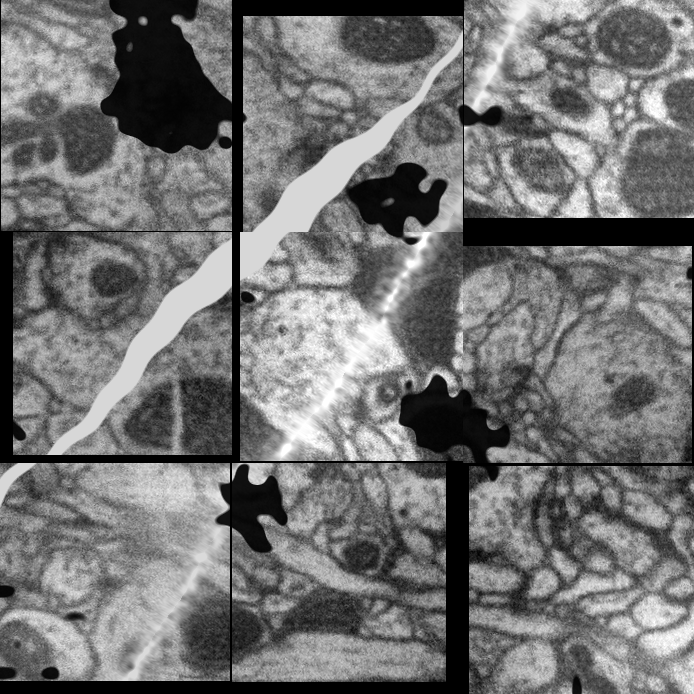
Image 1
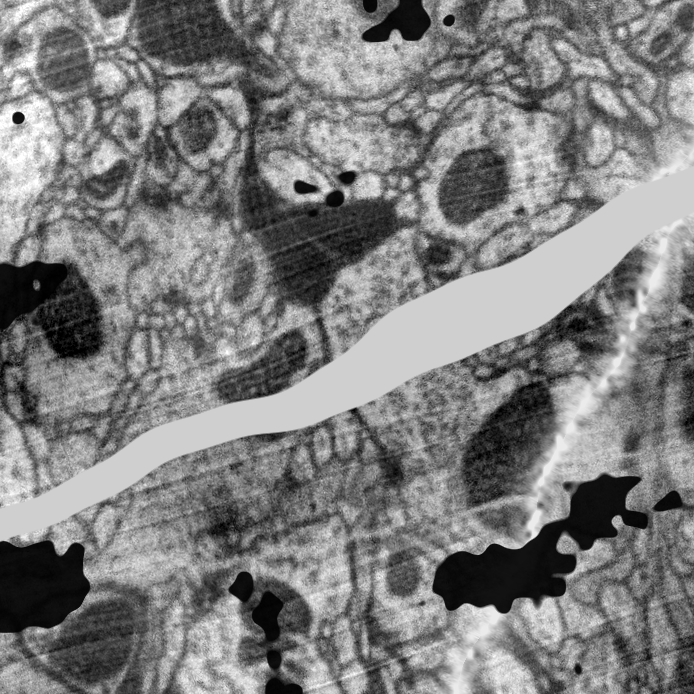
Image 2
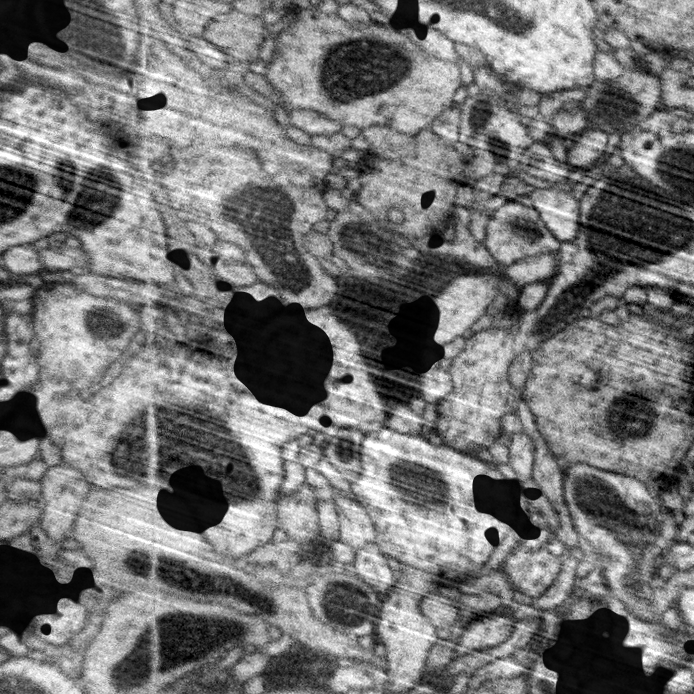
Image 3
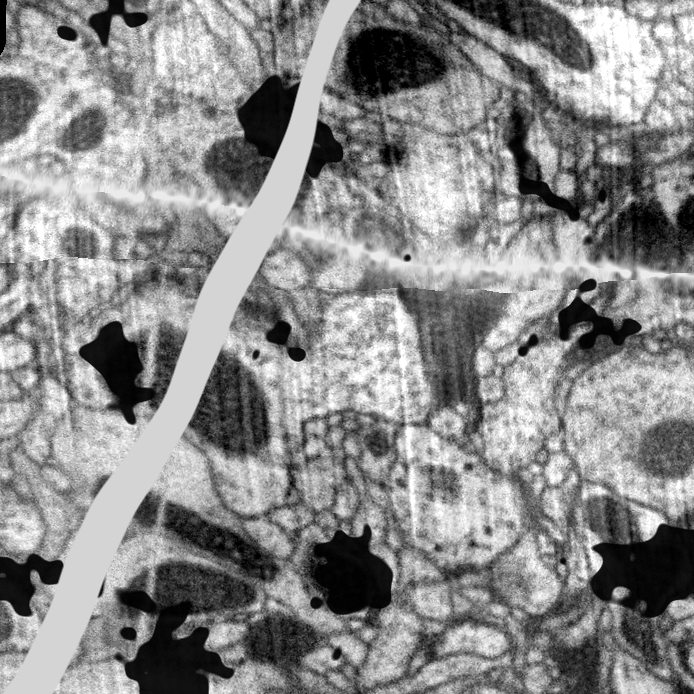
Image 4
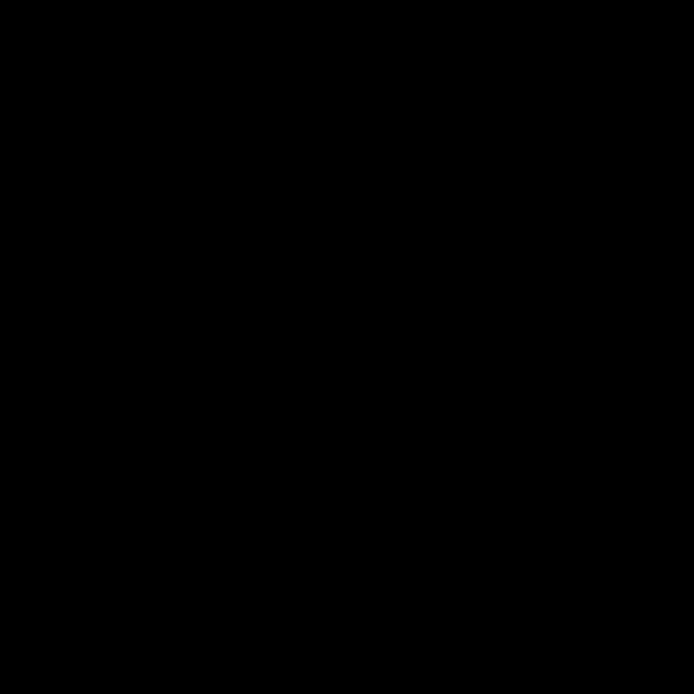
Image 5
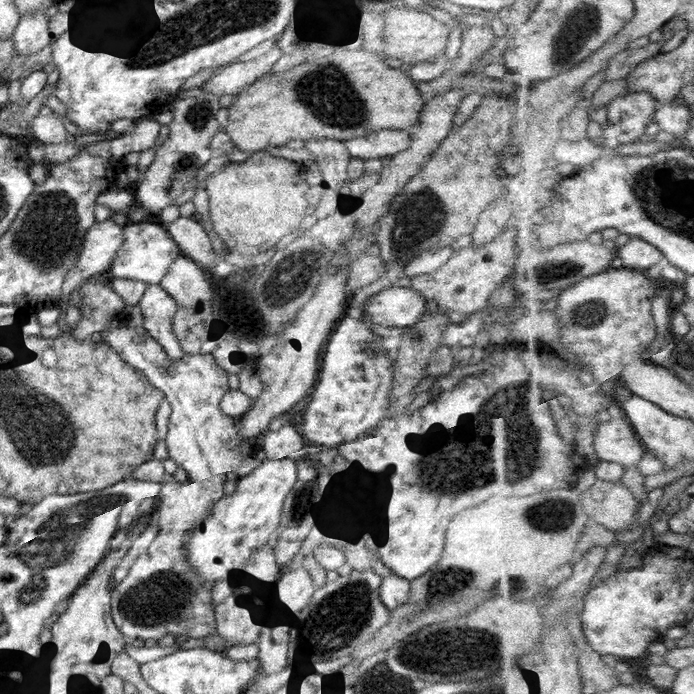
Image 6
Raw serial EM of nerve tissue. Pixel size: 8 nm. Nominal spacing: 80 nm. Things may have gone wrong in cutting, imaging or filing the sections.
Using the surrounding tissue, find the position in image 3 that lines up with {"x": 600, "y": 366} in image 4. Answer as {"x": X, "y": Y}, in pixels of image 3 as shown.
{"x": 556, "y": 342}

